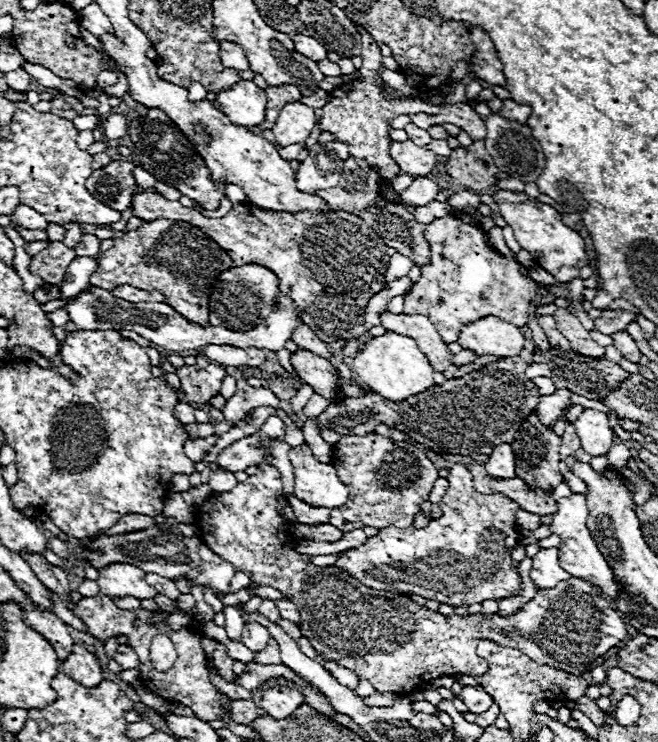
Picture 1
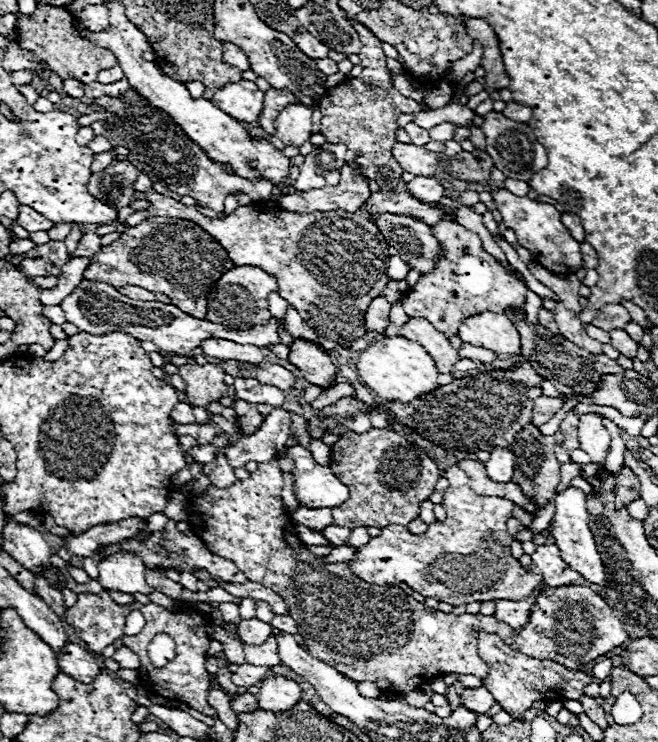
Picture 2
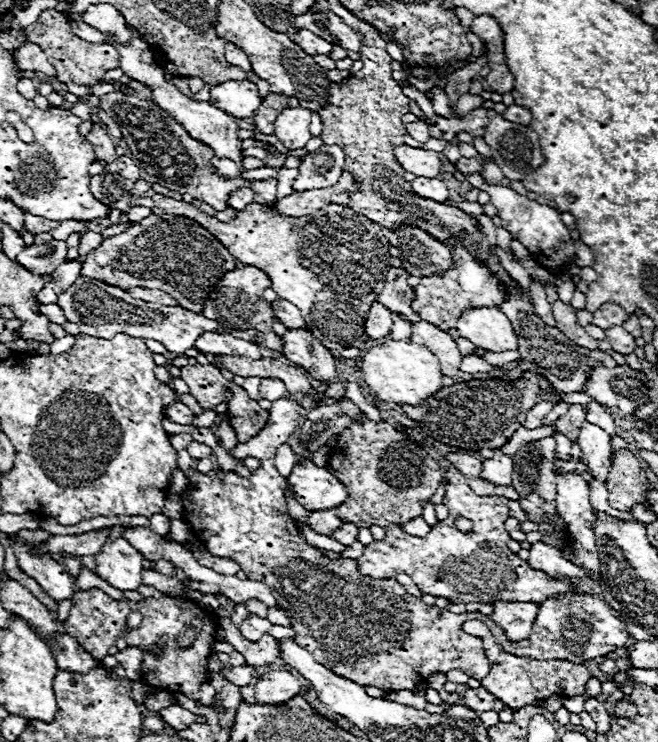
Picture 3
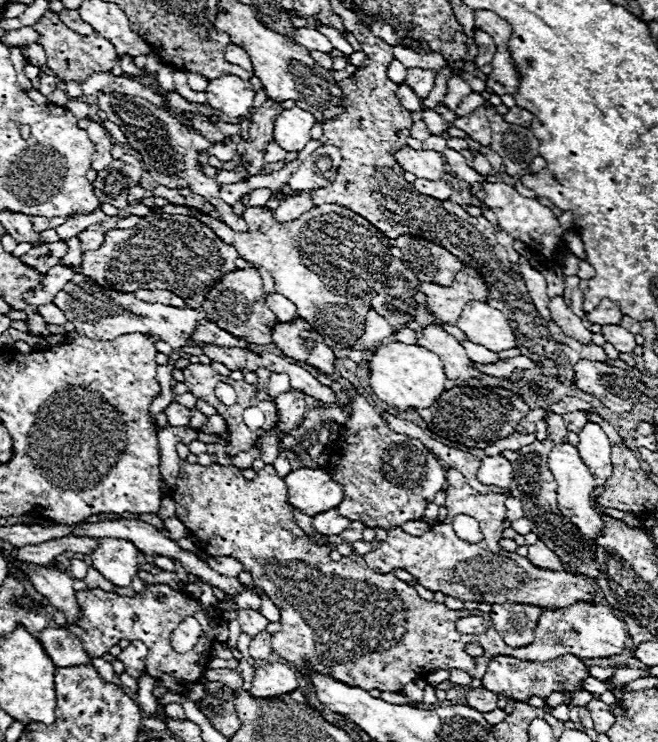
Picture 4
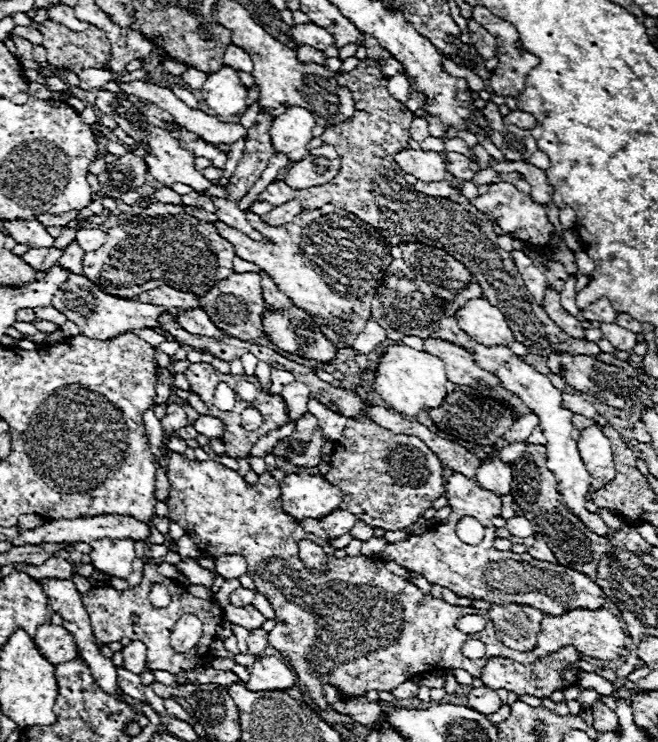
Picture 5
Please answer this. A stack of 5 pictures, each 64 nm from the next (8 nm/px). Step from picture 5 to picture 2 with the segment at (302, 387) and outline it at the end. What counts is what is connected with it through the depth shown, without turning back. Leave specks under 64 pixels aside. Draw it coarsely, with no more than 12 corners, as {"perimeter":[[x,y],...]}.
{"perimeter":[[274,406],[252,436],[226,448],[232,468],[268,462],[292,434],[290,412]]}

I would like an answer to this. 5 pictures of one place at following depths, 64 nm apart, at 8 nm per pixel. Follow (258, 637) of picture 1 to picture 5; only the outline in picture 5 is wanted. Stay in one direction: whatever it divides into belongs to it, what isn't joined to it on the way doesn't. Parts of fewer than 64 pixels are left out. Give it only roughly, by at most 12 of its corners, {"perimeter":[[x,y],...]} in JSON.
{"perimeter":[[254,606],[224,608],[224,620],[246,630],[266,620]]}

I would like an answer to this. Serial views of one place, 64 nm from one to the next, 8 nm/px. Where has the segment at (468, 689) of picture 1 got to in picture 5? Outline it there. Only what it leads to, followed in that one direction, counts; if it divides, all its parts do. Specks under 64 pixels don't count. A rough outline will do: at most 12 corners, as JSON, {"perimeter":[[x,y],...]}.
{"perimeter":[[486,686],[468,694],[470,708],[486,716],[502,706],[498,692]]}

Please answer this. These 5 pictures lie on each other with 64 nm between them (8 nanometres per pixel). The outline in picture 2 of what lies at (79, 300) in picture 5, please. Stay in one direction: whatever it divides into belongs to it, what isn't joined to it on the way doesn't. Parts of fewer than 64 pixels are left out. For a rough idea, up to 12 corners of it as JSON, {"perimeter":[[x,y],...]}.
{"perimeter":[[82,280],[60,308],[80,332],[126,332],[188,354],[206,338],[266,348],[276,320],[236,332],[174,304]]}

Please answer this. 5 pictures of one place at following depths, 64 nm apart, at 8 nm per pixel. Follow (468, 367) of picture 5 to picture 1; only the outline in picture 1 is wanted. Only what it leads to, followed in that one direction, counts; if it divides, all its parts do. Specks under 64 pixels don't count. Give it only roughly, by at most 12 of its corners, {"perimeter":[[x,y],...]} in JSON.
{"perimeter":[[386,312],[382,326],[414,336],[436,372],[454,354],[426,316]]}

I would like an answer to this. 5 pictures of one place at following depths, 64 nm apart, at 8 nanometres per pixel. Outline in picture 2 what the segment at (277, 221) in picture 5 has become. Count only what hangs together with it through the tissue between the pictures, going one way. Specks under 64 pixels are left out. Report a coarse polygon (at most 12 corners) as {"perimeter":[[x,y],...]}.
{"perimeter":[[346,164],[338,186],[288,194],[286,212],[358,212],[370,190]]}

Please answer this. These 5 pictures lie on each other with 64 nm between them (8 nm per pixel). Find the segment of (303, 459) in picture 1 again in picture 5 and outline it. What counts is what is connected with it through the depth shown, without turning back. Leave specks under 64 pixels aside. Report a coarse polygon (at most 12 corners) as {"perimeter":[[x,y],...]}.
{"perimeter":[[288,474],[284,510],[322,518],[340,508],[342,490],[324,476]]}

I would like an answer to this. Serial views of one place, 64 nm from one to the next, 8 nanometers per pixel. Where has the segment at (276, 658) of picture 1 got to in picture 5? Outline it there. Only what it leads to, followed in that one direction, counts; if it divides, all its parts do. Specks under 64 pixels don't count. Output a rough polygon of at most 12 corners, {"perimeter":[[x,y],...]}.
{"perimeter":[[256,628],[248,636],[248,652],[262,656],[268,646],[268,632]]}

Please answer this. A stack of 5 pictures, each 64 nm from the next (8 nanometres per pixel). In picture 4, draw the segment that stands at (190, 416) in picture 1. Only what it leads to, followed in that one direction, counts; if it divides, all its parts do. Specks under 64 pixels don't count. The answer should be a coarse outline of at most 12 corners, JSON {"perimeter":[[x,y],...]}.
{"perimeter":[[178,402],[164,410],[170,426],[188,426],[190,410]]}

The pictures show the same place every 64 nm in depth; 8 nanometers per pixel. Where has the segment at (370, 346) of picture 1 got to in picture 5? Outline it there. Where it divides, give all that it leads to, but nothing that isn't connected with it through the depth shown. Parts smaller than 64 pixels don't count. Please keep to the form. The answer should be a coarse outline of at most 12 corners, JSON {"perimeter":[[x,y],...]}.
{"perimeter":[[388,346],[374,390],[416,418],[446,398],[444,362]]}

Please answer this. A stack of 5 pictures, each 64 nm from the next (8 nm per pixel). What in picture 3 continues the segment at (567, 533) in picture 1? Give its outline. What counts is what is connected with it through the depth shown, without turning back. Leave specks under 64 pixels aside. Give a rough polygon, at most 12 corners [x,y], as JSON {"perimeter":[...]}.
{"perimeter":[[572,454],[554,458],[556,512],[576,544],[574,564],[600,580],[586,474],[564,474]]}

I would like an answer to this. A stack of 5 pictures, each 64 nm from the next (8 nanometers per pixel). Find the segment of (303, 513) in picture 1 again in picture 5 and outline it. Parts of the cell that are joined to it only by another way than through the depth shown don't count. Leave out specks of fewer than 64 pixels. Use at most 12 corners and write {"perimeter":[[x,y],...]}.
{"perimeter":[[334,510],[320,518],[330,538],[348,534],[358,518],[350,512]]}

